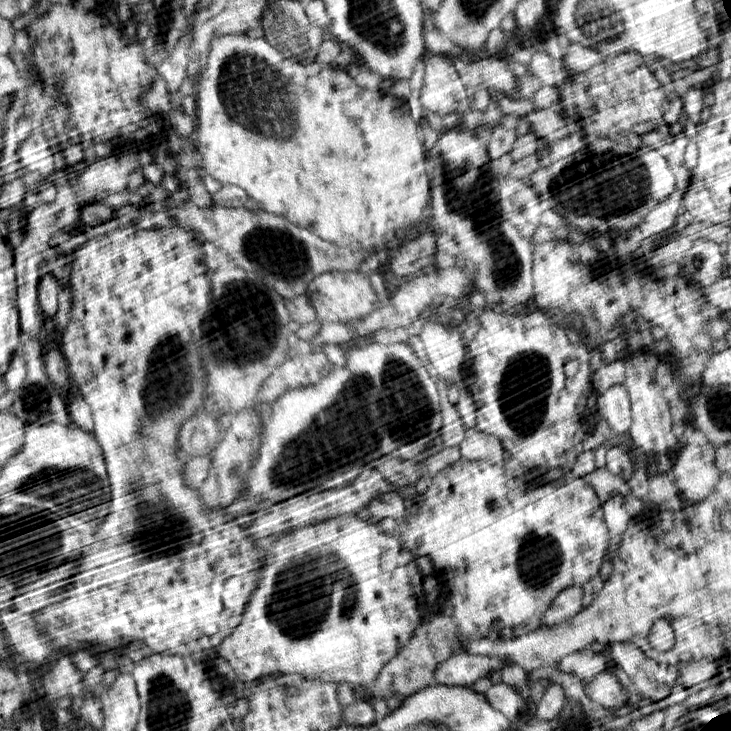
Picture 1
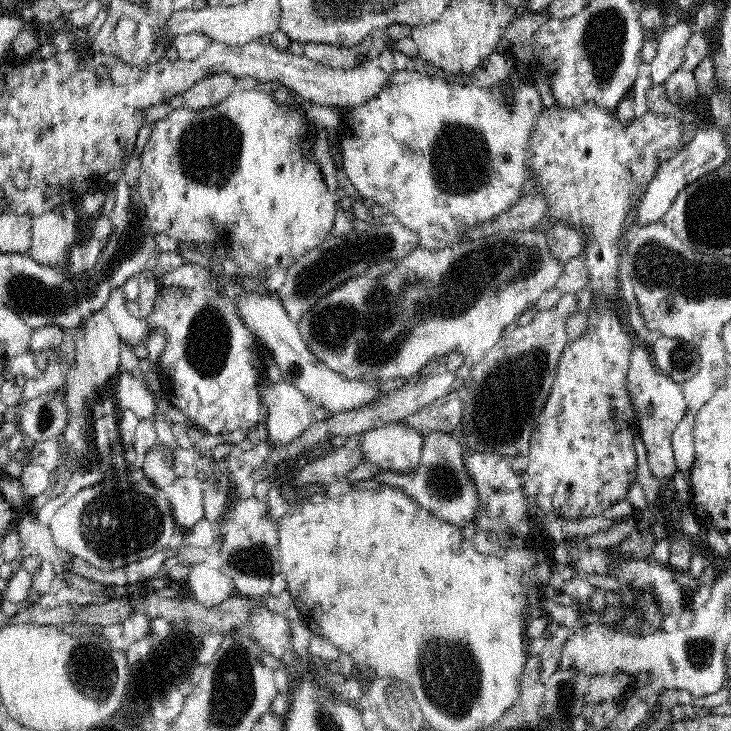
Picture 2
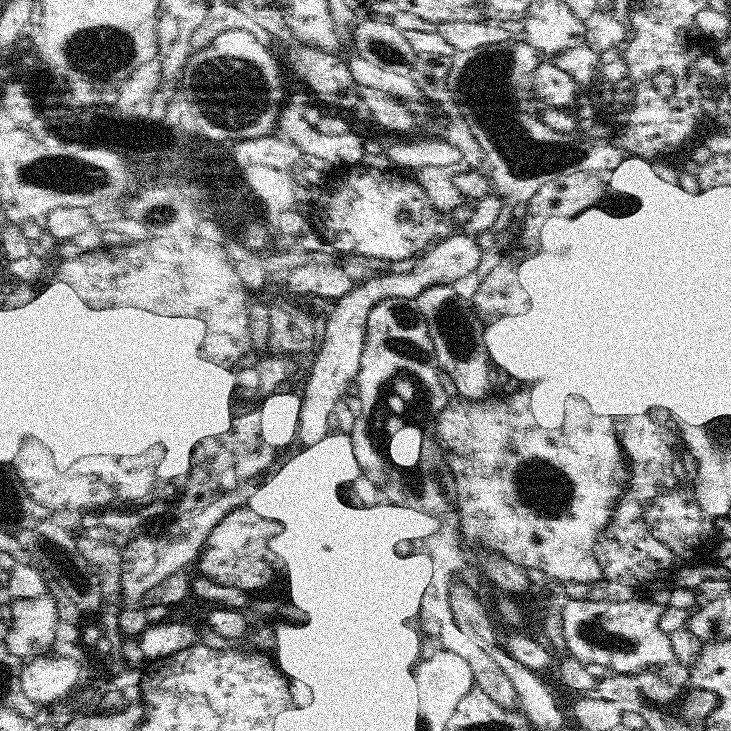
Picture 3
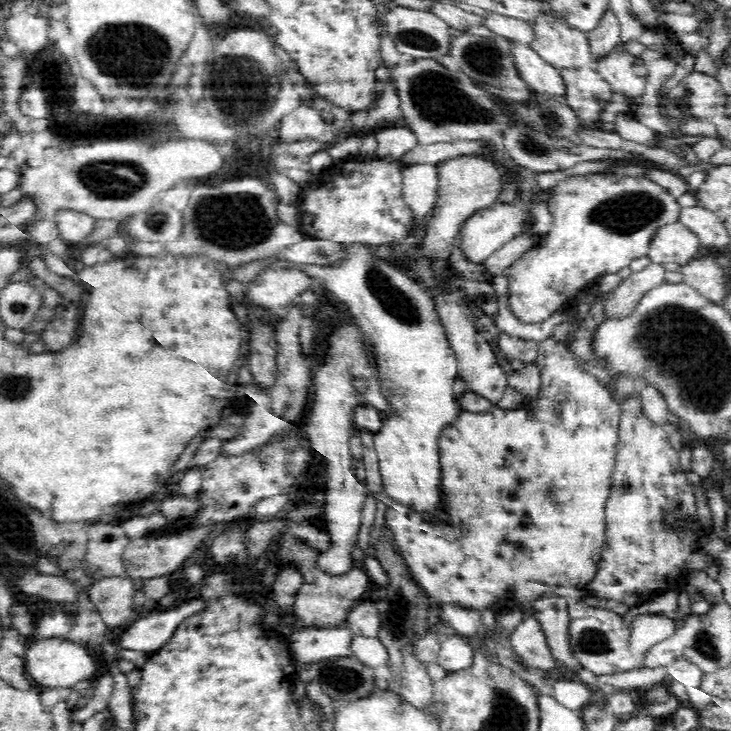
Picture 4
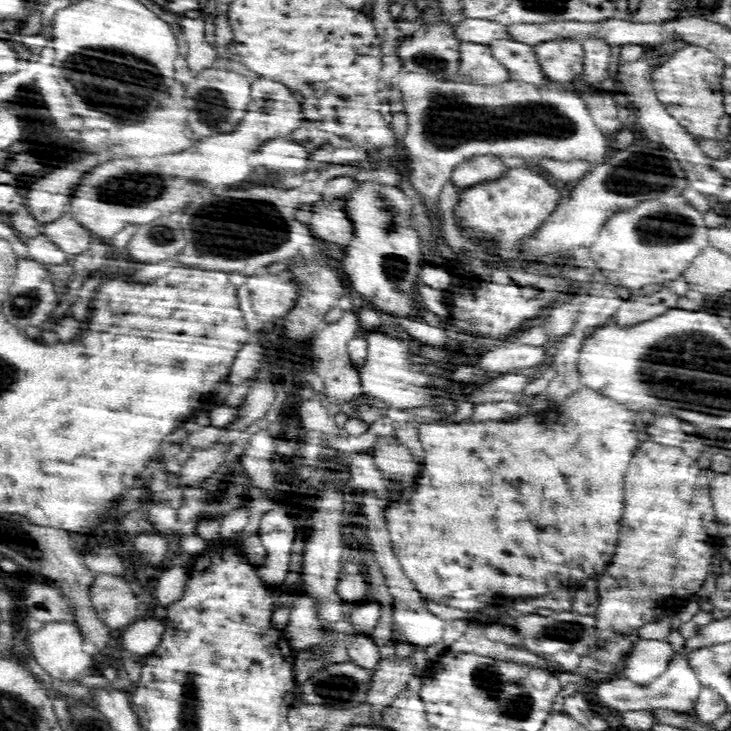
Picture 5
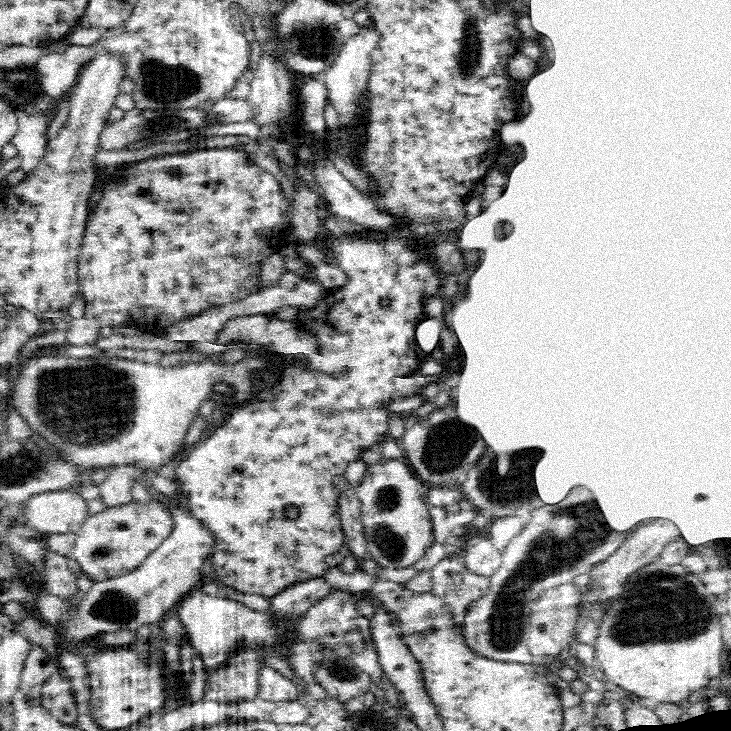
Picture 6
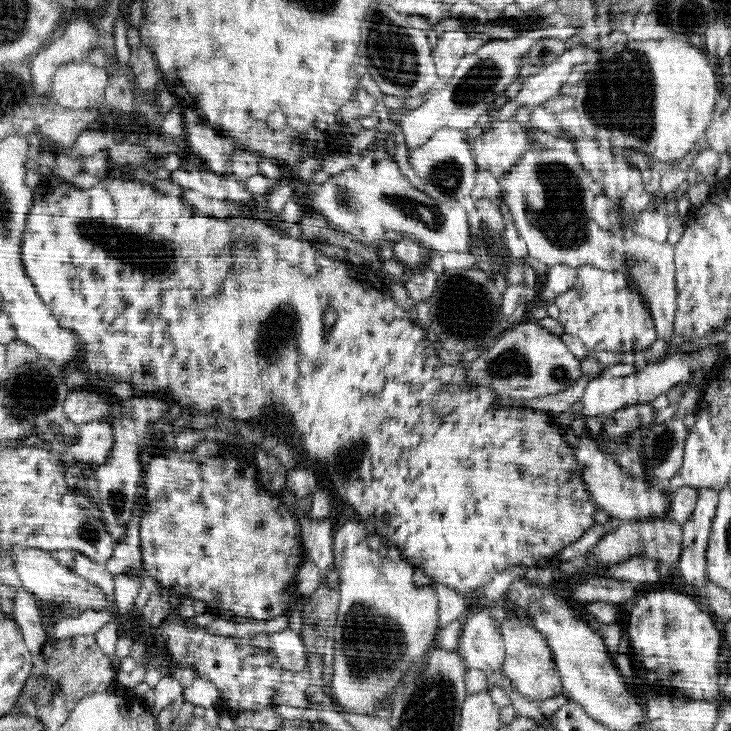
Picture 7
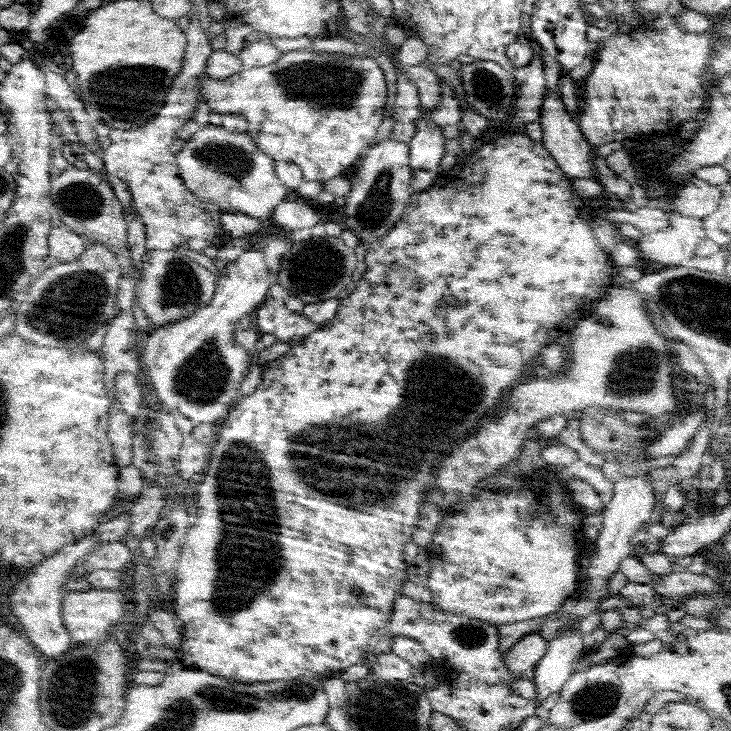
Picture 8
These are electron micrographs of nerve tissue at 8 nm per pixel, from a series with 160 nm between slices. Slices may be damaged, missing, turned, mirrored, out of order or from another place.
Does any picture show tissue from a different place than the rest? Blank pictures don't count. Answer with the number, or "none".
none

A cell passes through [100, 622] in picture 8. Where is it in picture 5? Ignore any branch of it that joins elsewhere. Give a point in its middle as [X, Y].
[58, 649]

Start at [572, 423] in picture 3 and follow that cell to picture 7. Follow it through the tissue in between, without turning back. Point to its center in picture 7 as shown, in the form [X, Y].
[216, 538]

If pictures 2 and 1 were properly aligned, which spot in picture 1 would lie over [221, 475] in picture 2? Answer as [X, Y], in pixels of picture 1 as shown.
[492, 259]

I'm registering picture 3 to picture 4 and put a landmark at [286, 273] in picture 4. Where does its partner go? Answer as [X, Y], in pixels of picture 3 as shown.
[304, 276]

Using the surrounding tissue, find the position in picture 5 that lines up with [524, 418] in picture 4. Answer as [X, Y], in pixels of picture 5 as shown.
[529, 418]

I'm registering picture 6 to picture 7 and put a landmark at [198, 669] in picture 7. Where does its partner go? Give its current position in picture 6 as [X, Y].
[29, 211]

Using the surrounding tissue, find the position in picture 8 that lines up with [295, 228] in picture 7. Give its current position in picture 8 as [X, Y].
[231, 433]

